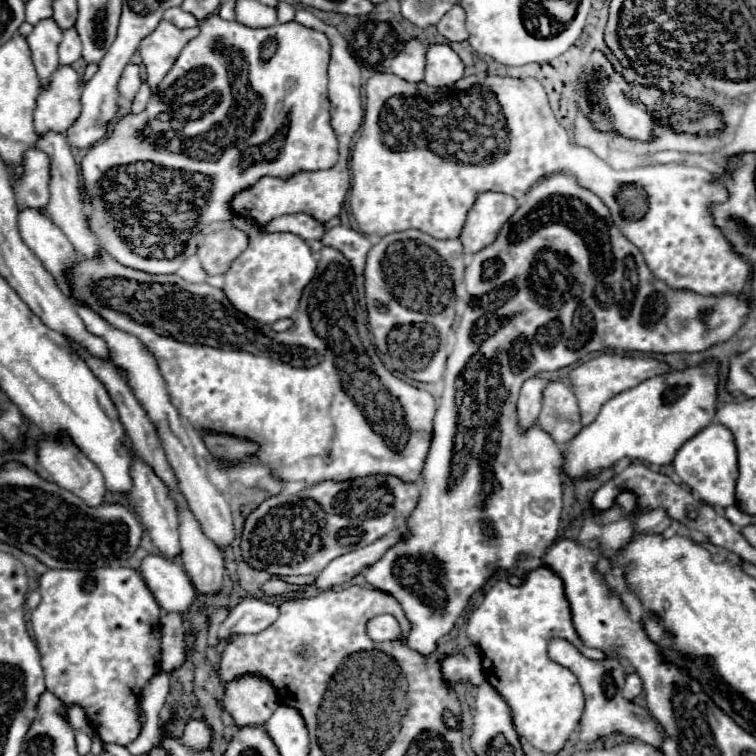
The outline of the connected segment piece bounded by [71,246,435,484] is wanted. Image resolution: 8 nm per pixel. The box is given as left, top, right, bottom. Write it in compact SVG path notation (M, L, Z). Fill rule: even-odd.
M331 246L321 248L317 274L305 286L301 302L299 302L297 316L293 320L293 326L289 330L285 330L285 332L273 332L269 326L263 326L263 324L243 316L241 312L237 312L231 306L231 302L225 298L223 290L219 290L219 288L213 288L213 286L209 286L205 282L191 284L191 282L185 282L183 278L179 278L175 274L153 276L153 274L147 274L147 272L139 272L139 270L133 270L133 268L127 268L127 266L119 264L117 260L113 260L105 252L97 260L87 260L87 258L79 260L79 264L73 268L71 288L73 288L73 296L77 300L81 300L83 304L91 306L111 326L137 336L153 352L153 356L159 362L161 376L167 382L167 390L169 390L171 402L193 424L195 430L203 428L203 430L211 430L211 432L227 432L227 434L245 436L245 438L255 440L257 444L261 444L261 448L257 452L257 460L259 462L267 462L271 466L277 460L281 460L281 466L277 468L277 476L283 482L305 480L309 484L317 484L317 482L323 482L323 480L353 480L353 478L363 478L363 476L369 476L369 474L393 474L393 476L399 476L399 478L409 480L409 482L417 482L419 480L419 474L421 474L421 468L423 468L423 460L427 456L429 442L431 442L431 422L433 422L433 416L435 416L435 400L433 400L433 396L429 392L417 390L415 386L399 380L397 376L393 376L383 366L381 358L377 356L375 348L371 346L369 330L367 330L367 324L365 324L365 316L363 316L363 310L361 310L359 302L357 302L355 274L351 272L349 260L339 250L335 250ZM351 396L371 396L371 424L367 422L367 418L363 416L363 412L359 410L359 406L355 404L355 400Z

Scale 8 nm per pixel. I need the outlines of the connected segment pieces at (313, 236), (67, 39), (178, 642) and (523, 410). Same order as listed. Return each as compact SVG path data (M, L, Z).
M291 214L291 216L279 216L271 222L257 226L261 232L293 232L301 236L303 240L317 240L323 236L323 224L313 220L307 214Z
M75 28L63 32L63 40L59 44L59 62L63 66L71 66L75 60L81 58L81 40Z
M163 614L161 616L161 670L171 672L179 668L185 660L185 628L183 618L179 614Z
M529 378L519 394L517 402L517 412L519 412L519 424L523 428L529 428L537 422L537 416L541 412L541 402L543 402L543 388L547 386L547 380L543 378Z

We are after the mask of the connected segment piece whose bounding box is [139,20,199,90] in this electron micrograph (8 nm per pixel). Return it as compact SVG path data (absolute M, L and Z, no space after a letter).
M161 20L159 26L143 38L139 46L139 54L143 58L143 66L147 68L147 84L151 90L165 78L165 74L175 64L183 46L199 34L199 28L177 28L175 24Z

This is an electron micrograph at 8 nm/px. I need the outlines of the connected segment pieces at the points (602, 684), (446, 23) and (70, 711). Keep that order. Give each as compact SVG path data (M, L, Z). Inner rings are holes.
M555 638L549 643L548 655L551 660L559 662L561 666L571 668L571 672L581 682L581 688L583 688L583 694L585 694L585 712L583 712L583 718L581 718L581 732L579 732L581 740L593 742L599 736L623 732L625 736L637 738L637 740L651 744L655 748L659 748L663 744L663 732L659 730L659 726L651 718L651 714L645 708L637 706L635 702L627 702L621 696L627 674L625 674L623 664L619 662L617 652L607 652L607 656L603 660L589 660L589 658L581 658L581 656L575 656L573 660L571 658L566 660L566 651L563 651L563 639Z
M455 4L439 22L437 30L441 36L445 36L449 42L465 42L469 38L465 28L465 10Z
M65 704L65 712L67 712L67 720L73 728L79 728L79 730L85 730L87 734L93 734L93 728L85 716L85 710L81 706L67 706Z

